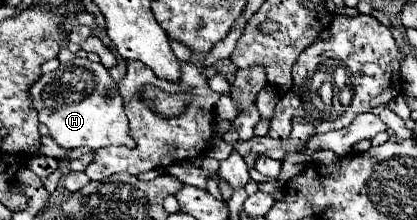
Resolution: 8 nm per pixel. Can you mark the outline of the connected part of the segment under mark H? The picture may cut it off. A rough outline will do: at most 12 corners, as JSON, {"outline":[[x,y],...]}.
{"outline":[[63,63],[33,105],[65,149],[133,147],[101,63]]}

